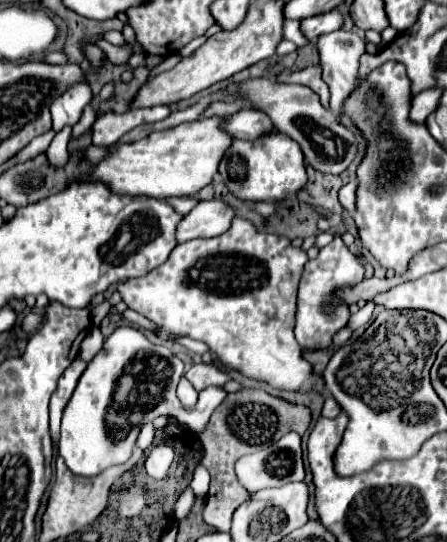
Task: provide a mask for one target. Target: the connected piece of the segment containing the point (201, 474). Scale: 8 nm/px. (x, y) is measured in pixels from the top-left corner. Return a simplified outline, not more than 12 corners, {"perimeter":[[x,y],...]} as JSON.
{"perimeter":[[203,465],[195,467],[191,489],[207,495],[209,473]]}

